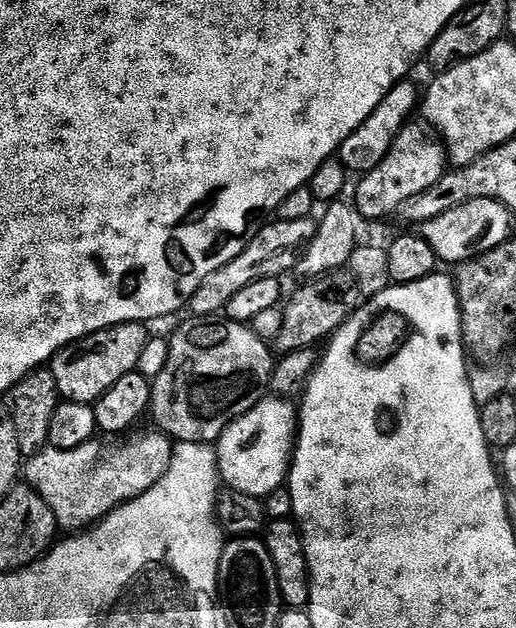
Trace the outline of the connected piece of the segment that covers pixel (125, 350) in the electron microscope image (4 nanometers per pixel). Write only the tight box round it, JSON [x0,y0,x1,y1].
[52,323,150,403]

